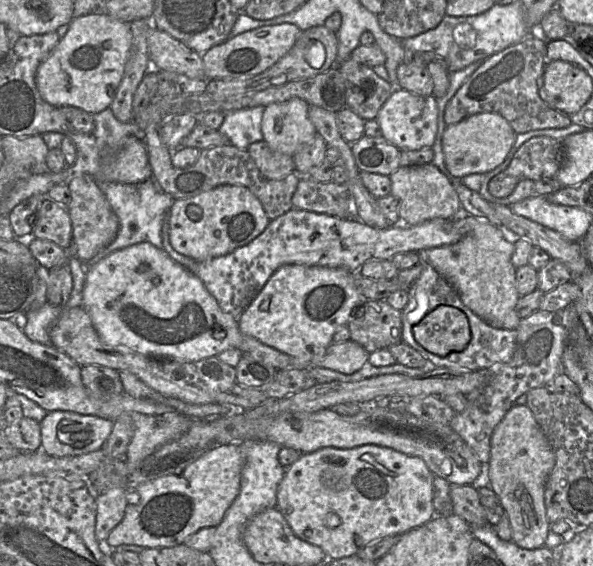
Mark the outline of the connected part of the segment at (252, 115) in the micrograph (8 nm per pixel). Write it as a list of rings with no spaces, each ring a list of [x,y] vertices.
[[[255,106],[228,112],[218,130],[229,139],[231,145],[241,150],[247,150],[252,143],[263,140],[261,122],[264,110],[263,106]]]

